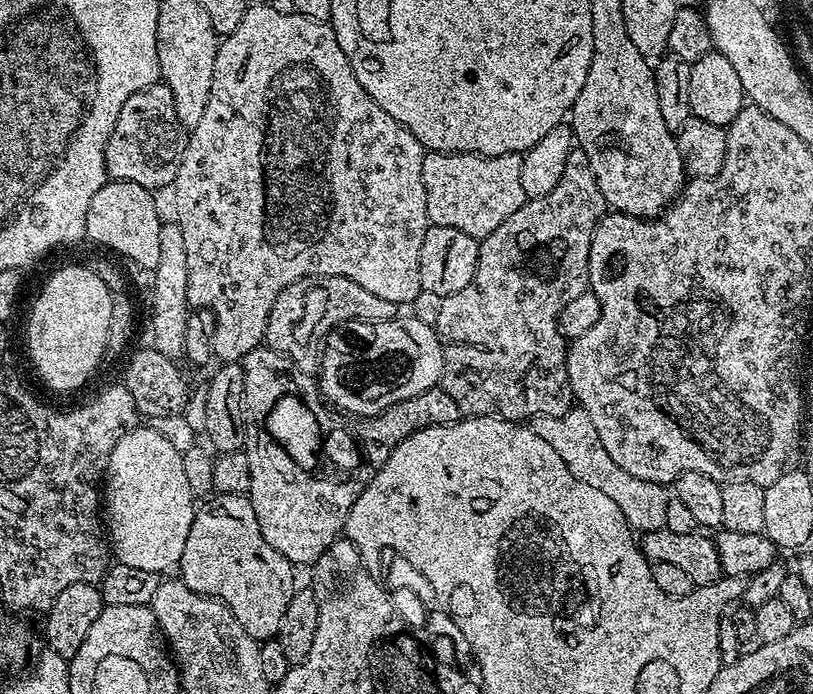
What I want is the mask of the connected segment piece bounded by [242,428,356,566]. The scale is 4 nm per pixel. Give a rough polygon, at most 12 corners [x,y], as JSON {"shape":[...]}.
{"shape":[[252,444],[247,495],[262,538],[294,566],[341,539],[355,498],[298,502],[290,460]]}

